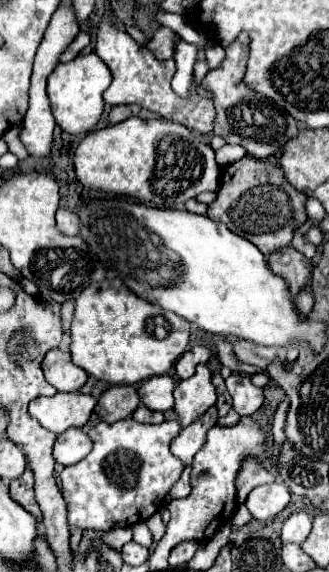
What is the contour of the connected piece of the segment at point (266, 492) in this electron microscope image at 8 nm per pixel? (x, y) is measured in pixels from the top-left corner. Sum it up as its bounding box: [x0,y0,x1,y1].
[246,483,290,521]

